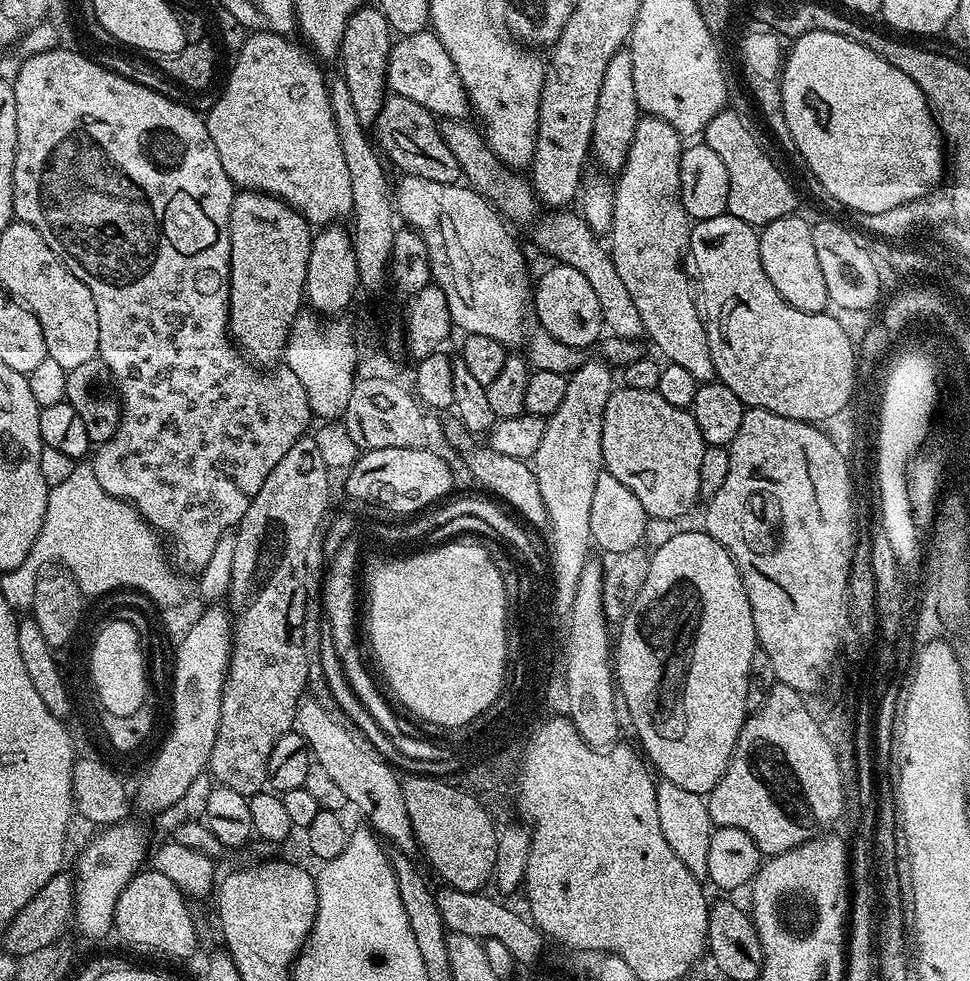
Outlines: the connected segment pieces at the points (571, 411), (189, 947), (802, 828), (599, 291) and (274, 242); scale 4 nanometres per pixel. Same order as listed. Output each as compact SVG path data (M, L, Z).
M590 358L569 375L565 397L558 410L545 421L546 431L542 434L541 445L530 461L546 508L547 527L551 530L548 542L553 562L550 567L552 598L562 610L573 604L578 579L589 559L587 548L592 544L589 534L591 499L603 469L602 414L616 386L611 371L613 369L603 359Z
M141 870L128 883L128 888L120 895L114 921L115 935L120 935L128 944L161 952L164 956L177 956L188 960L196 952L200 940L196 937L196 924L188 909L185 893L175 882L155 870Z
M779 682L773 684L762 706L745 719L734 746L734 754L726 766L726 774L722 774L714 790L706 797L713 825L746 830L746 834L754 838L754 846L758 846L764 858L797 848L813 836L821 835L827 829L824 828L827 824L834 823L846 811L846 804L840 801L836 764L832 759L834 747L829 747L826 739L820 736L817 723L812 718L808 719L808 713L801 707L804 699L790 686Z
M572 210L554 212L548 215L534 232L534 242L546 253L552 254L562 264L574 266L580 273L585 274L590 286L597 295L598 304L602 309L604 325L607 331L614 336L622 337L624 340L638 340L645 335L642 326L642 318L635 309L634 300L627 293L622 278L618 277L615 270L611 253L602 248L598 236L589 228L588 223L579 213Z
M240 190L233 195L228 229L232 247L228 330L237 349L249 361L268 366L281 359L288 331L301 315L314 232L302 213L285 200L251 190Z

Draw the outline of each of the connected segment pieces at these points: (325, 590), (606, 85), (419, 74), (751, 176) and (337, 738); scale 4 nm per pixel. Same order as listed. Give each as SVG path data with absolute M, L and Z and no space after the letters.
M344 544L344 548L340 548L340 556L336 556L336 564L327 563L322 576L322 616L325 621L328 619L326 628L333 638L350 690L365 707L368 705L368 679L373 677L373 673L364 665L364 656L356 641L356 579L358 572L352 568L352 544Z
M621 50L610 58L606 65L606 76L598 93L598 110L594 110L594 130L592 131L591 155L611 174L619 173L626 162L630 142L634 140L634 130L638 126L642 109L634 90L634 66L631 51Z
M431 30L401 36L393 43L392 53L388 55L386 84L395 95L410 98L410 102L418 102L418 106L437 118L463 121L466 114L469 115L468 91L458 78L458 70L450 54L446 54L446 46L442 46Z
M725 110L714 114L711 122L704 127L702 140L710 146L710 150L714 150L714 154L718 154L718 158L722 158L722 166L726 166L726 178L730 178L727 215L742 218L742 222L759 230L764 225L783 216L791 216L797 211L796 192L792 189L791 182L775 164L777 161L774 157L757 145L737 113Z
M306 700L296 712L295 727L303 735L313 761L341 786L351 807L356 807L369 820L365 821L389 845L392 843L396 850L404 854L415 853L418 837L406 802L403 783L397 778L397 771L378 754L378 750L366 739L357 725L347 718L342 722L343 724L340 724L336 721L322 705Z

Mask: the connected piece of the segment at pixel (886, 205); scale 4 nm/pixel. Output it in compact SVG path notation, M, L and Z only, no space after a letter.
M808 32L804 36L795 37L793 46L787 53L784 62L784 74L780 77L780 93L784 103L784 128L786 132L792 135L792 140L796 143L796 148L800 151L802 159L808 163L808 168L818 183L837 200L845 209L853 208L853 213L882 214L896 206L908 204L914 199L920 199L929 195L928 184L939 185L943 181L943 166L940 165L940 156L944 152L936 148L936 139L942 135L938 121L932 114L931 108L928 107L928 98L922 94L922 90L902 70L898 70L890 62L878 58L866 46L846 38L842 34L830 34L829 32Z

